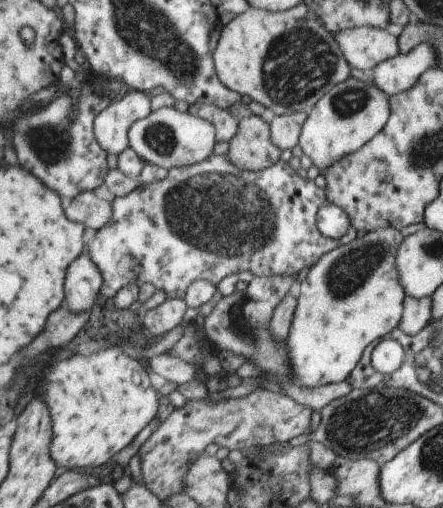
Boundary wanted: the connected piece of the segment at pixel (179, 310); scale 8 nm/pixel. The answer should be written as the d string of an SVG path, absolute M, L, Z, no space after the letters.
M182 298L167 299L142 316L143 326L157 337L171 332L177 324L181 324L187 308Z

